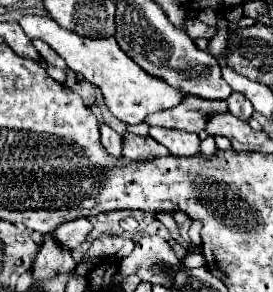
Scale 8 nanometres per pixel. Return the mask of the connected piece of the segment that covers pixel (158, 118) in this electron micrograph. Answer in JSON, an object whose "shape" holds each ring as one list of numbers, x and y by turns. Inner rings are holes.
{"shape":[[190,96,170,110,160,110,156,114,150,114,144,122,148,126,162,126,162,128,174,128,174,130,184,130,184,132,200,132,204,130,204,118,220,110,228,112,228,106,224,100,200,100,200,98]]}

